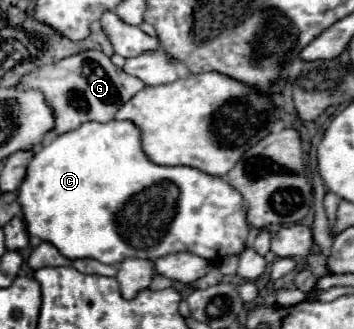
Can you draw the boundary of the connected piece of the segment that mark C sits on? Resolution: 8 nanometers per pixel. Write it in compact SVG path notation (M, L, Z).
M111 120L107 124L85 122L77 130L59 134L41 146L31 158L27 174L17 190L27 234L57 246L69 258L97 258L103 264L119 264L135 256L157 260L173 252L193 252L207 260L221 260L243 250L249 234L243 198L225 180L187 166L157 166L139 148L139 130L131 122Z

